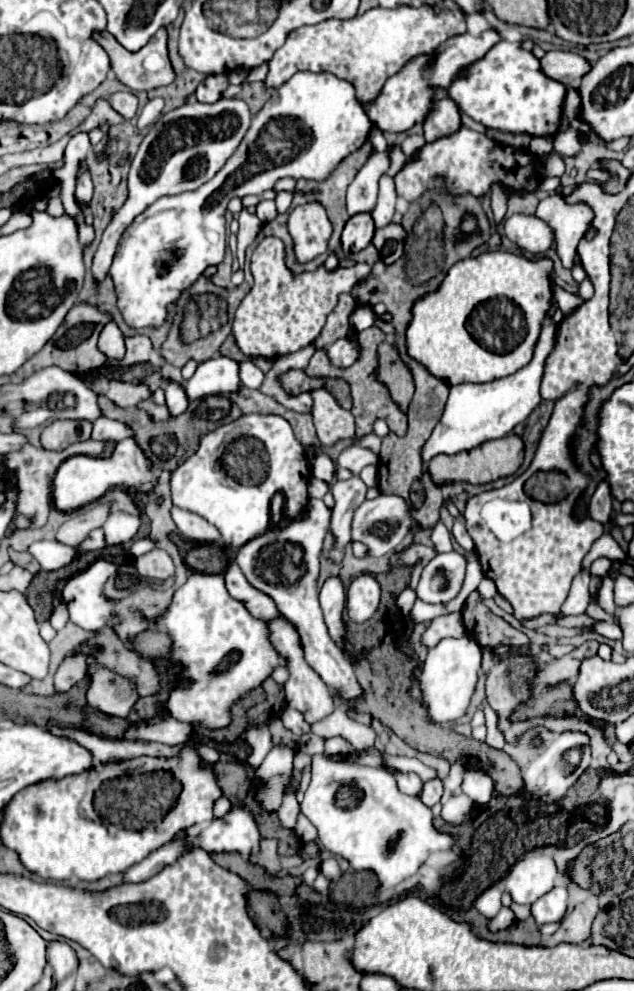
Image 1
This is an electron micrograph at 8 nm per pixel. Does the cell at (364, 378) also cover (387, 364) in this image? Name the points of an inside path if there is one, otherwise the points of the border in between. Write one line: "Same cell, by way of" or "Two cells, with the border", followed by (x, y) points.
Two cells, with the border (388, 340), (383, 341), (377, 349), (377, 379), (386, 386), (398, 408), (402, 412), (407, 413)

